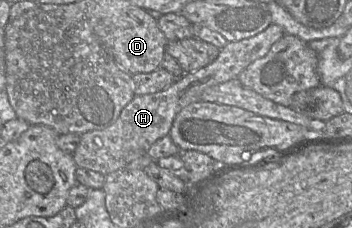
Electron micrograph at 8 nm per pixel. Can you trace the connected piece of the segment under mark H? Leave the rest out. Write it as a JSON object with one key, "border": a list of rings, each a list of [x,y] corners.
{"border":[[[271,23],[253,37],[228,42],[220,49],[218,57],[212,63],[196,71],[184,73],[167,88],[150,94],[135,95],[113,124],[79,135],[78,146],[72,153],[76,165],[103,175],[125,168],[134,159],[147,154],[154,142],[169,134],[174,118],[181,109],[201,101],[201,95],[207,88],[236,79],[248,65],[264,57],[271,46],[284,35],[281,26]]]}

